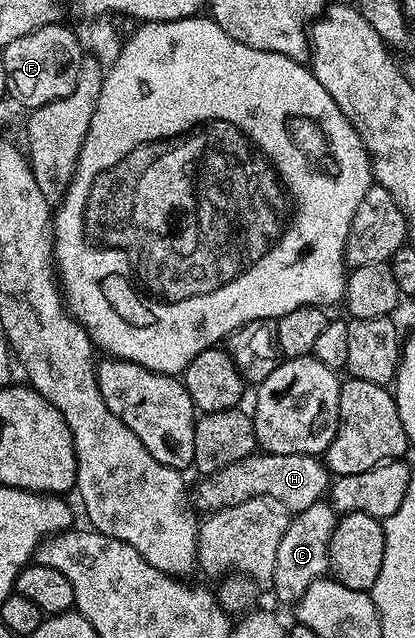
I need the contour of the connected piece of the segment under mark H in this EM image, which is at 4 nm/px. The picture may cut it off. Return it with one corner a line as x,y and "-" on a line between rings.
256,452
242,458
237,464
229,464
229,468
221,468
216,474
206,475
202,481
199,486
199,506
203,512
241,504
250,498
272,498
296,515
328,493
329,471
318,457
310,454

